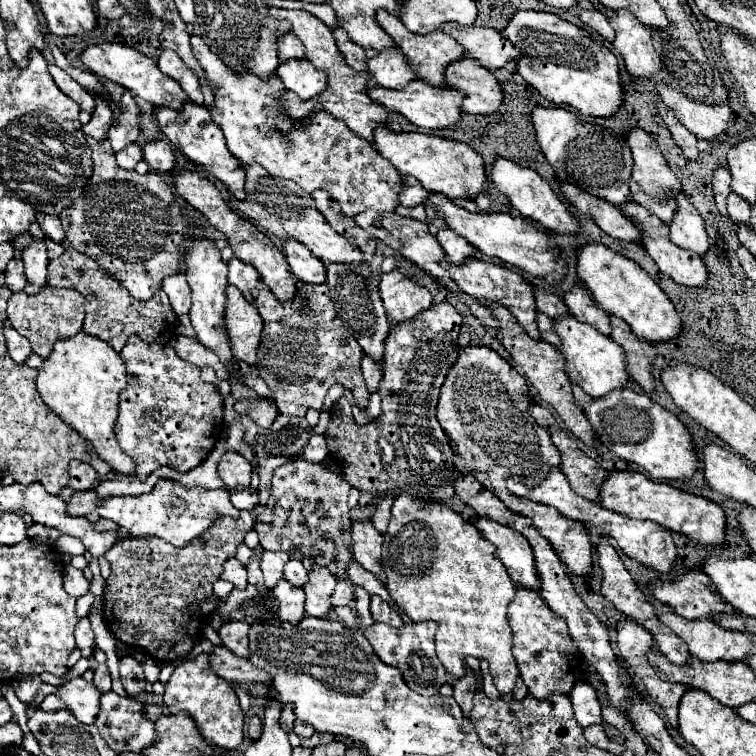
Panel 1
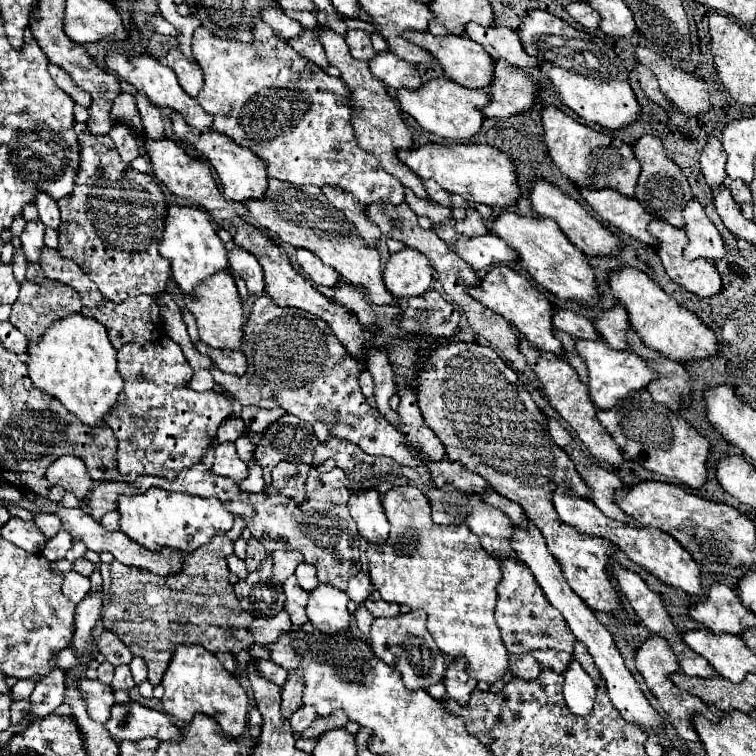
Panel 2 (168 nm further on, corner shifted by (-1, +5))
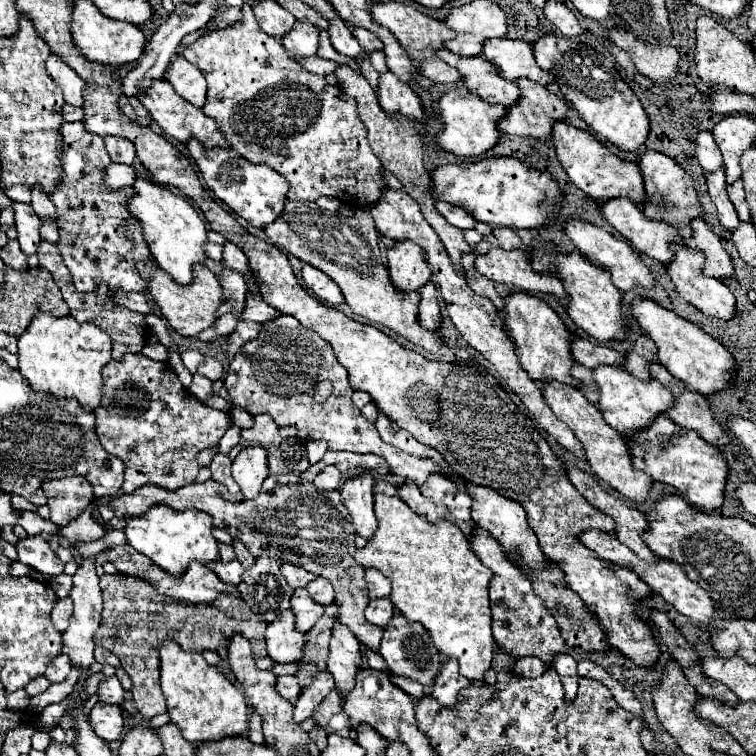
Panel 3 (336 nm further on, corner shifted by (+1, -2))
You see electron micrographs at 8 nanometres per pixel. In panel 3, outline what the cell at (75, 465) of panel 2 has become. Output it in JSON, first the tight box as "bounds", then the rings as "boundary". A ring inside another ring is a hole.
{"bounds":[41,475,95,527],"boundary":[[[81,475],[43,481],[41,489],[47,495],[47,505],[51,509],[49,519],[59,527],[77,519],[95,499],[91,485]]]}

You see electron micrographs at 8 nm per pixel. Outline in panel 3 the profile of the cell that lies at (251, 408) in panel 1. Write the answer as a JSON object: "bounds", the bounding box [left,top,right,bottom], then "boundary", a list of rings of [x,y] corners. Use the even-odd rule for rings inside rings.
{"bounds":[241,413,297,447],"boundary":[[[261,413],[255,415],[255,425],[251,429],[243,429],[241,431],[243,441],[247,441],[249,445],[261,445],[261,447],[277,447],[281,445],[281,441],[285,441],[287,437],[297,437],[295,427],[279,427],[271,415]]]}

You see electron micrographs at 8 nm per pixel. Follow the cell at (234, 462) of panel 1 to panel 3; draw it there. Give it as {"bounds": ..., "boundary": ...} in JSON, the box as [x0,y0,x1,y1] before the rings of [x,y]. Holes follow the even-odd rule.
{"bounds":[211,453,239,493],"boundary":[[[217,453],[215,457],[213,457],[213,461],[211,461],[211,477],[217,481],[217,483],[221,483],[221,485],[225,485],[227,487],[227,491],[229,493],[239,493],[239,485],[235,483],[235,479],[231,477],[231,459],[227,457],[227,455],[223,455],[223,453]]]}

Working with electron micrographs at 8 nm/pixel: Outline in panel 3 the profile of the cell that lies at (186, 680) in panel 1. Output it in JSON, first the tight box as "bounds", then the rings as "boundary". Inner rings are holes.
{"bounds":[159,641,247,743],"boundary":[[[175,641],[159,645],[161,659],[161,689],[169,707],[171,723],[175,723],[189,743],[215,741],[231,735],[241,735],[247,729],[247,703],[241,689],[227,681],[201,653],[183,651]]]}

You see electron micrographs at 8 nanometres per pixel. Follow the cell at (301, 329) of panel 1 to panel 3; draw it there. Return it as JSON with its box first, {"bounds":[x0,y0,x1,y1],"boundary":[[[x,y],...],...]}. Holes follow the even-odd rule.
{"bounds":[225,315,439,485],"boundary":[[[281,315],[275,321],[265,323],[259,337],[243,345],[229,365],[225,387],[233,399],[233,405],[247,409],[251,415],[269,413],[275,423],[297,427],[301,439],[323,439],[329,445],[329,451],[379,455],[389,463],[391,473],[417,485],[423,485],[431,473],[439,473],[439,465],[435,465],[431,459],[413,457],[379,437],[375,425],[367,421],[361,409],[353,405],[353,389],[347,381],[347,371],[337,361],[331,347],[315,331],[303,329],[301,323],[291,315]],[[321,379],[329,379],[333,383],[333,393],[325,403],[315,403],[313,385]]]}

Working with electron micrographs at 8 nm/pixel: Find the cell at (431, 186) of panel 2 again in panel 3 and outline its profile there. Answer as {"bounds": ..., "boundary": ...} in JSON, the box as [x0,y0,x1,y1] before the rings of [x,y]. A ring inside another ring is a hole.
{"bounds":[437,201,475,229],"boundary":[[[437,201],[437,211],[441,211],[441,215],[455,227],[459,229],[475,229],[475,217],[465,209],[465,207],[459,207],[459,205],[453,205],[453,203],[445,203],[445,201]]]}

